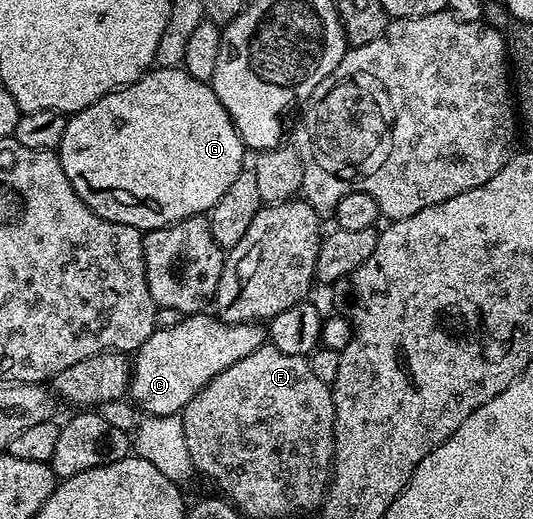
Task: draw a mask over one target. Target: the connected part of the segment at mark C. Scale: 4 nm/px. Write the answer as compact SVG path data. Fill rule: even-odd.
M209 311L182 316L175 327L154 329L152 335L136 350L131 361L131 380L128 396L142 414L162 417L180 414L191 399L219 371L227 371L231 363L251 355L266 344L267 329L264 324L232 325L220 321Z

